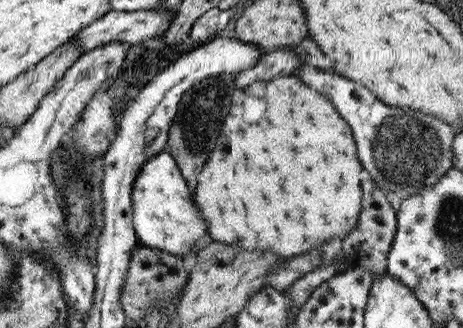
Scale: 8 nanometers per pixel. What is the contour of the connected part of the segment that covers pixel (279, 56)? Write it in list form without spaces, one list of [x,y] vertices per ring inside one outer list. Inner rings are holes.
[[[277,49],[264,52],[257,63],[249,69],[243,69],[234,80],[234,89],[240,90],[255,81],[269,81],[273,77],[291,76],[303,64],[303,59],[291,49]]]

